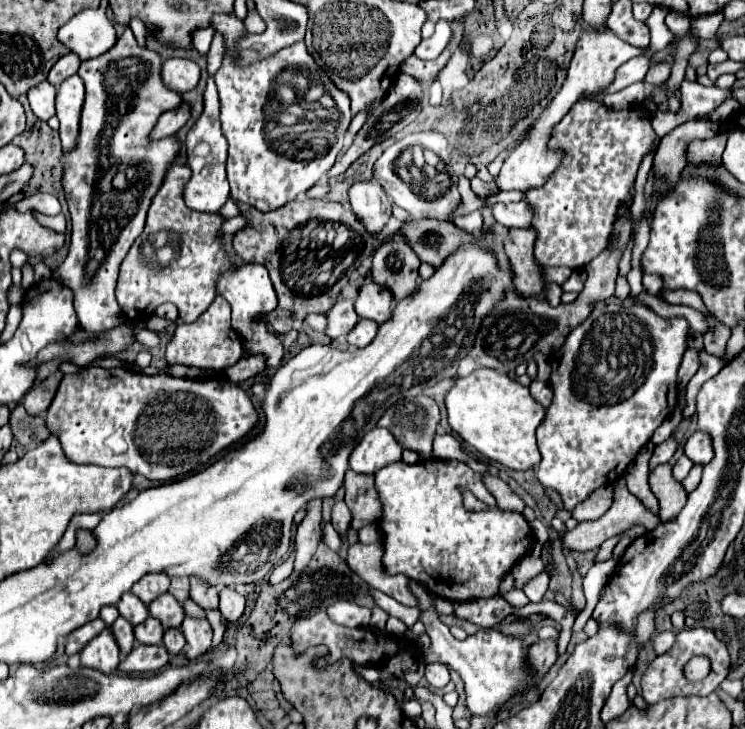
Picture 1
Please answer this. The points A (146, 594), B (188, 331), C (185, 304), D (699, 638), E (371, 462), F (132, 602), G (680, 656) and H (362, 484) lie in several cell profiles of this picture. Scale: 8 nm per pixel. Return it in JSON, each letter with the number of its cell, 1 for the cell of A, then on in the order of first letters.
{"A":1,"B":2,"C":3,"D":4,"E":5,"F":6,"G":4,"H":7}

